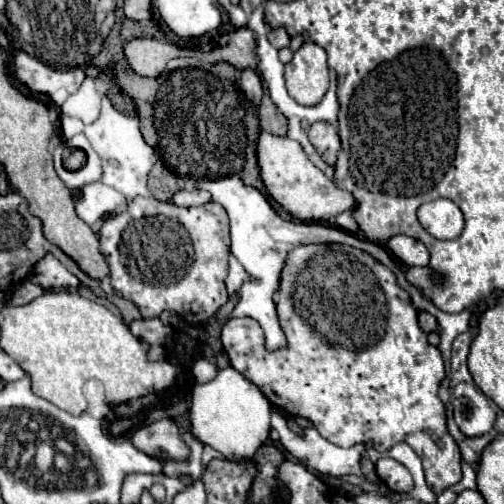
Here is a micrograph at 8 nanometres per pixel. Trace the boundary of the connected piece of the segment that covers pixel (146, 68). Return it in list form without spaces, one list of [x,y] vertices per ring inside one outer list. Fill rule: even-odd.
[[[131,39],[123,47],[129,67],[143,77],[159,77],[169,59],[183,55],[183,49],[179,49],[179,53],[177,49],[179,47],[165,39]]]

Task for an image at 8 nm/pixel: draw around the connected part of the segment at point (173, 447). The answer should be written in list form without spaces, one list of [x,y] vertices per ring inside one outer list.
[[[159,419],[143,429],[137,429],[131,435],[131,443],[151,457],[163,457],[163,461],[189,461],[189,447],[171,419]]]

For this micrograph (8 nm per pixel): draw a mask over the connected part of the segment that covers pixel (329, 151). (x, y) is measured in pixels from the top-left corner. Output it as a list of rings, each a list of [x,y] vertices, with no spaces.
[[[315,123],[309,131],[309,141],[315,147],[315,151],[321,155],[321,159],[335,167],[337,163],[337,151],[341,149],[341,141],[339,141],[339,133],[335,125],[329,123]]]

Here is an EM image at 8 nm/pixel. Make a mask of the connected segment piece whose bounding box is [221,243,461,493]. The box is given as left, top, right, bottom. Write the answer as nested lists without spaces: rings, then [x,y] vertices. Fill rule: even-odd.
[[[339,243],[299,245],[291,249],[285,259],[279,281],[279,299],[275,301],[281,329],[289,341],[287,349],[269,353],[263,343],[263,331],[253,319],[229,319],[223,325],[221,341],[231,367],[255,383],[277,408],[309,419],[321,437],[339,447],[371,443],[377,451],[385,453],[395,443],[405,441],[421,457],[427,485],[435,493],[441,493],[461,479],[461,459],[459,447],[455,447],[455,441],[445,427],[445,407],[437,397],[439,383],[445,377],[443,357],[437,347],[429,345],[427,333],[423,333],[417,323],[417,309],[409,299],[409,293],[397,285],[395,273],[365,251]],[[375,299],[389,299],[385,335],[377,343]],[[321,327],[325,327],[327,341],[321,337]],[[341,343],[371,345],[367,345],[365,351],[347,351],[339,347]]]

